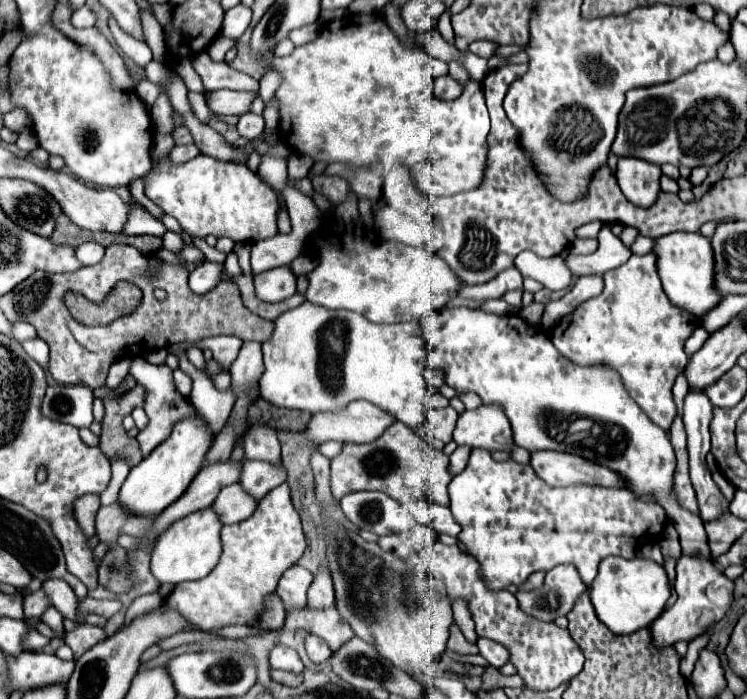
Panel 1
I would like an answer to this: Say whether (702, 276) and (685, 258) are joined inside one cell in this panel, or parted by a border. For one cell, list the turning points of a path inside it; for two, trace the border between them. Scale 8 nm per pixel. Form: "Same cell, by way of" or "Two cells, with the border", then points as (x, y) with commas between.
Same cell, by way of (697, 274)

